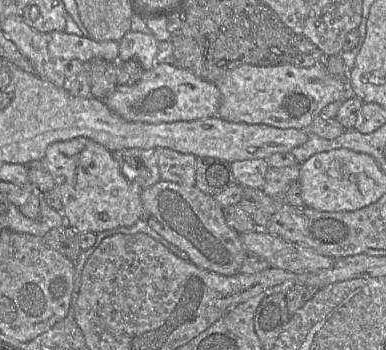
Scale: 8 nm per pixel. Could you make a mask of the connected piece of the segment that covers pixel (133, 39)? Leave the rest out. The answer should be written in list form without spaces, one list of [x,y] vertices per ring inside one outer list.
[[[129,31],[118,43],[118,61],[136,60],[145,71],[151,70],[156,65],[158,40],[153,34]]]

